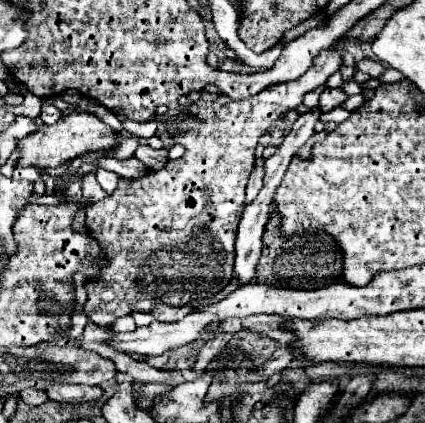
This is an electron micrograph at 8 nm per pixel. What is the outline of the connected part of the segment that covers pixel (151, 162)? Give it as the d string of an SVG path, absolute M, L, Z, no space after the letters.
M138 146L136 154L134 154L151 171L158 171L164 168L167 163L166 155L168 155L168 151L164 148L154 150L150 146Z

